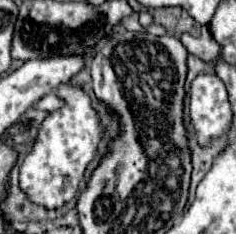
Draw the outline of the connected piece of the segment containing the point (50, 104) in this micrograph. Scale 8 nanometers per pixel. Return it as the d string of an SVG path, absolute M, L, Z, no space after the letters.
M52 92L45 97L43 97L40 101L36 104L36 109L45 110L45 111L53 111L61 108L64 102L61 100L55 92Z

